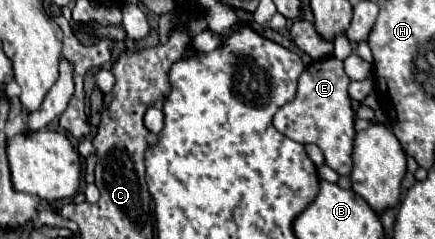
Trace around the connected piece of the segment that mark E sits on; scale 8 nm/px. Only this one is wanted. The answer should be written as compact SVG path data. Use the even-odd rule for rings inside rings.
M336 57L314 61L298 79L296 99L282 105L274 115L274 127L298 143L316 143L324 153L324 163L338 175L350 175L354 149L354 109L348 95L350 77Z

